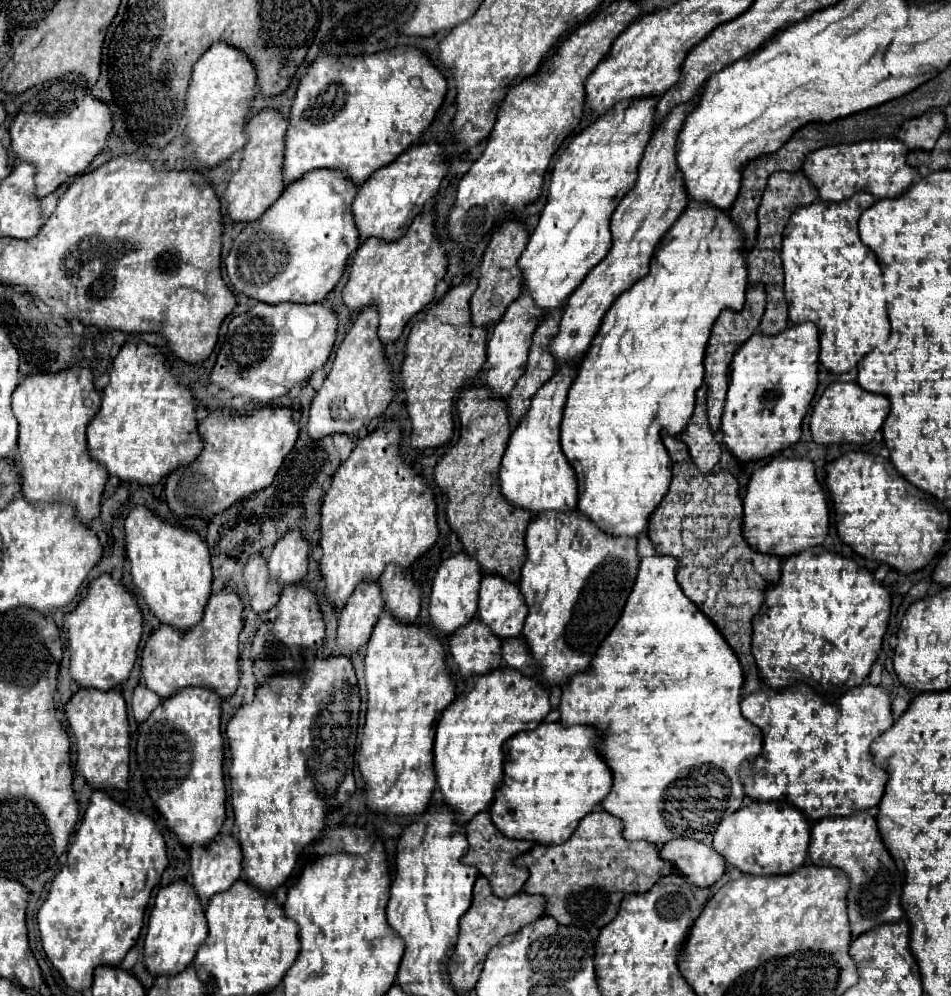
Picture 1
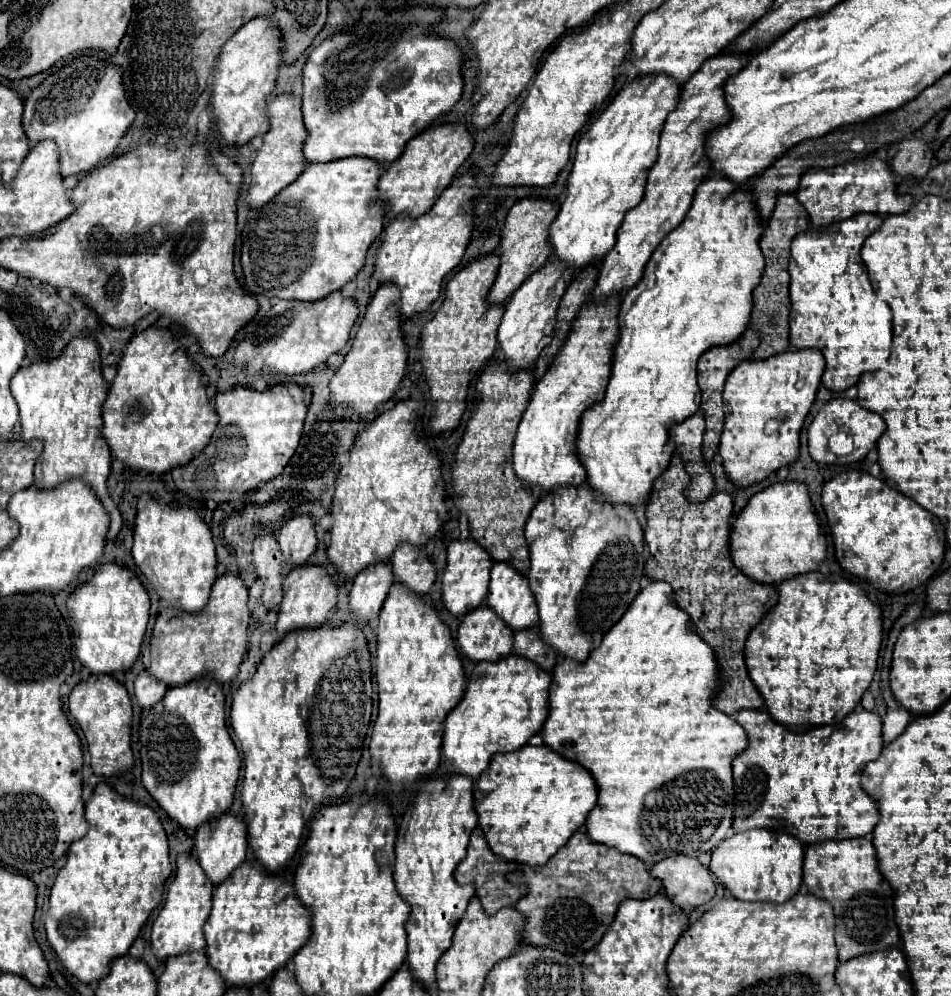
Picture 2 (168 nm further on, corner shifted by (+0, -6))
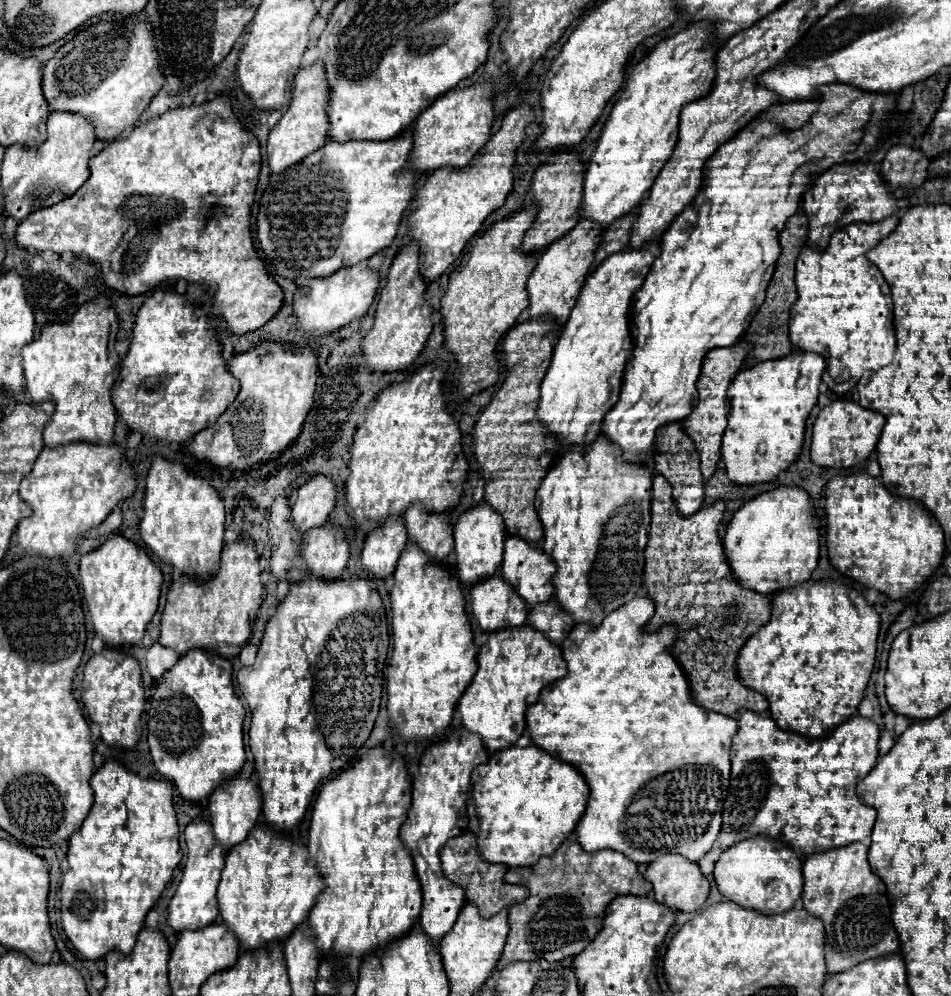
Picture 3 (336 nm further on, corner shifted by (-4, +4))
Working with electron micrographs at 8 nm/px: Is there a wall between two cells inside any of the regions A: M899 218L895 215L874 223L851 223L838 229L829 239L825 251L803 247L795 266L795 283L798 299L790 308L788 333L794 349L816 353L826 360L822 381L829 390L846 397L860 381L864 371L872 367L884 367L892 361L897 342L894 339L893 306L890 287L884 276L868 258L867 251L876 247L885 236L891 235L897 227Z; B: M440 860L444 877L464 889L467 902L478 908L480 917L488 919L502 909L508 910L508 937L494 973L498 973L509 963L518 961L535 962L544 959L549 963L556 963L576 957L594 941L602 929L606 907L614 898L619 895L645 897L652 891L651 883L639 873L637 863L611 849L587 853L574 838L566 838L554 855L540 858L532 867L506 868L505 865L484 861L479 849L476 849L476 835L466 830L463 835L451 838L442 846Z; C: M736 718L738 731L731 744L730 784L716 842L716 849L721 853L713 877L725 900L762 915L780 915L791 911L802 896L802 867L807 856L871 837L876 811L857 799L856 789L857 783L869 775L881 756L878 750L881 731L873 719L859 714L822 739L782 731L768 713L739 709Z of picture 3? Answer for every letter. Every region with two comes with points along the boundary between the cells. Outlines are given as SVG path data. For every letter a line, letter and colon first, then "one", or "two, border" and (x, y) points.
A: one
B: two, border (507, 868), (503, 879), (510, 884), (525, 886), (528, 895), (520, 902), (506, 908)
C: two, border (720, 851), (741, 839), (763, 835), (781, 840), (802, 860)

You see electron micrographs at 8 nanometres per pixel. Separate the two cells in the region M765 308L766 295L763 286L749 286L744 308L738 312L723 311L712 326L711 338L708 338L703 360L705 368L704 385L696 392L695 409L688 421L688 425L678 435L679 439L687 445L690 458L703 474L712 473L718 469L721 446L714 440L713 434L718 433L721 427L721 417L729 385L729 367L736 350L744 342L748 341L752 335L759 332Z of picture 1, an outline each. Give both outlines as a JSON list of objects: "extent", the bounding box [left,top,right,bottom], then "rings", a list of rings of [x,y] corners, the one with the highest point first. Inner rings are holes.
[{"extent":[704,286,766,434],"rings":[[[749,286],[746,293],[744,308],[738,312],[725,310],[712,326],[711,338],[708,338],[704,354],[704,379],[707,388],[707,420],[712,434],[718,433],[721,427],[721,417],[726,402],[727,388],[729,385],[729,367],[736,350],[742,344],[759,332],[761,319],[766,308],[766,295],[763,286]]]},{"extent":[678,388,721,474],"rings":[[[707,388],[696,392],[695,409],[688,425],[678,436],[687,445],[690,458],[703,474],[718,469],[721,446],[714,440],[707,420]]]}]

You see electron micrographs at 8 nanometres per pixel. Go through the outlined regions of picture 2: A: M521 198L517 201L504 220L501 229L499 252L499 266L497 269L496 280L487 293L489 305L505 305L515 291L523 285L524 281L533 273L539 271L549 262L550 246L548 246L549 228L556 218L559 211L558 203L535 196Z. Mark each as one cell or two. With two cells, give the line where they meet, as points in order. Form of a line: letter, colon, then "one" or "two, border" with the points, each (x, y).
A: one

